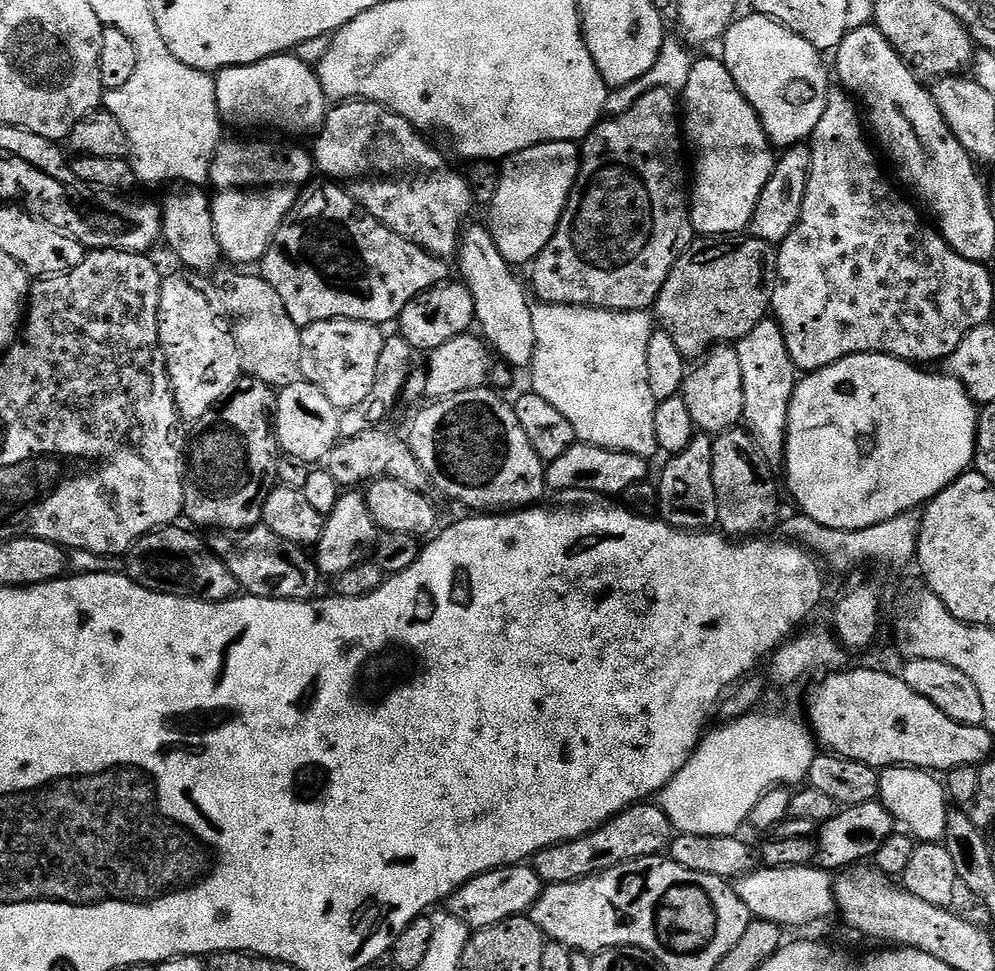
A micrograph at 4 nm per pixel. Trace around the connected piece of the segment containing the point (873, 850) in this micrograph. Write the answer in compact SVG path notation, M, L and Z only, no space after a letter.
M879 799L862 802L862 806L841 807L834 818L819 825L815 863L825 872L833 874L851 870L871 861L882 850L882 842L894 835L892 815L880 803Z

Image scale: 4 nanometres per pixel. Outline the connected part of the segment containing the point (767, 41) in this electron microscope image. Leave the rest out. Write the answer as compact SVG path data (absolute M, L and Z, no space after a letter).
M741 15L724 33L722 59L730 70L738 90L758 114L768 139L777 149L790 148L793 144L807 141L811 137L814 126L818 126L818 118L822 118L822 110L826 110L830 83L828 84L828 76L820 65L822 56L814 46L810 46L810 42L806 42L806 38L783 28L778 22L765 16L747 15Z

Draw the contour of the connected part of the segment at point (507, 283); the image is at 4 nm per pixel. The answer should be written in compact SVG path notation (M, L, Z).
M472 226L465 227L461 238L460 238L460 246L458 249L458 261L460 260L460 276L459 279L463 284L467 286L470 290L470 294L474 298L474 310L476 311L476 324L478 325L478 332L481 337L486 341L489 349L493 353L496 352L501 356L503 363L505 365L511 366L513 369L519 370L519 368L527 369L529 365L531 365L532 359L534 358L534 346L536 345L536 339L534 338L534 322L532 321L532 309L533 305L531 303L528 304L528 296L529 293L526 291L524 293L524 288L520 285L520 280L515 276L513 265L508 263L506 258L502 258L502 254L498 250L498 246L494 242L494 238L492 237L491 231L487 227L484 228L472 228Z

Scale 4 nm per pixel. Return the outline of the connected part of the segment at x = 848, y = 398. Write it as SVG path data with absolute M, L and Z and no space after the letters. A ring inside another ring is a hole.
M863 352L857 356L848 356L845 360L834 362L817 372L807 373L797 383L792 401L790 402L790 414L788 415L788 433L786 434L786 446L784 447L784 463L782 471L788 479L788 488L796 499L796 504L803 515L814 518L827 528L834 530L866 530L870 526L878 526L878 522L886 522L890 518L900 516L903 512L911 512L934 499L950 482L957 480L963 472L973 467L976 452L976 431L978 419L978 405L972 400L959 381L954 377L941 374L935 376L923 367L907 360L900 360L897 356L884 356L880 352Z

